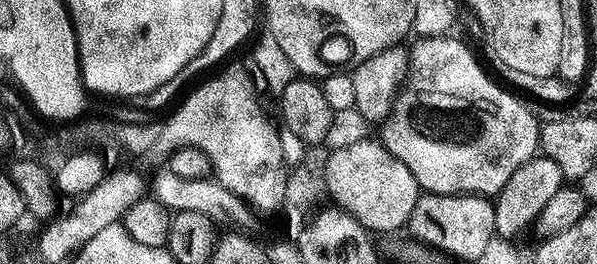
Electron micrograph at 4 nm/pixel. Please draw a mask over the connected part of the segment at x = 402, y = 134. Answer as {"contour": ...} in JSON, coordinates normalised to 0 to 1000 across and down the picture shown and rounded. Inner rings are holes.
{"contour":[[[700,140],[692,189],[688,174],[682,205],[682,277],[675,295],[675,322],[663,348],[657,413],[643,458],[637,466],[635,489],[638,489],[638,511],[635,511],[635,534],[638,549],[648,561],[648,576],[655,576],[655,591],[662,591],[662,606],[675,606],[675,621],[682,621],[682,652],[688,652],[688,667],[695,667],[698,701],[707,723],[722,735],[804,735],[807,742],[831,742],[843,712],[843,697],[849,697],[849,682],[856,682],[856,663],[861,659],[863,636],[883,621],[883,606],[889,606],[901,580],[903,458],[899,462],[898,439],[863,360],[851,356],[844,341],[848,330],[838,307],[834,307],[836,314],[824,311],[819,299],[817,273],[799,239],[797,212],[769,148],[759,140]]]}

